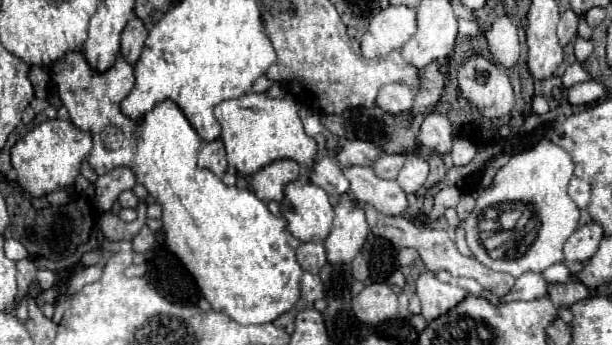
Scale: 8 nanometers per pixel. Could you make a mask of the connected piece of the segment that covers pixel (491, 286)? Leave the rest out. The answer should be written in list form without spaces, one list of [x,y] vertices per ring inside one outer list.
[[[363,205],[363,207],[367,211],[367,223],[369,223],[369,227],[371,227],[371,231],[375,235],[389,239],[395,247],[415,247],[429,271],[447,269],[453,277],[473,277],[479,285],[483,285],[487,291],[493,291],[497,297],[503,297],[503,295],[507,295],[511,291],[511,287],[513,287],[513,277],[511,275],[495,273],[489,267],[481,265],[477,259],[461,255],[457,251],[453,239],[447,235],[447,231],[429,229],[429,227],[417,227],[417,225],[413,225],[411,221],[407,221],[401,215],[381,215],[375,207],[369,207],[369,205]]]

